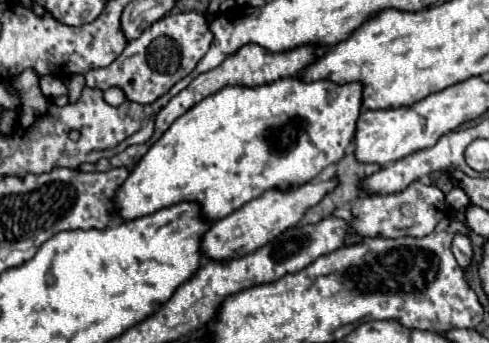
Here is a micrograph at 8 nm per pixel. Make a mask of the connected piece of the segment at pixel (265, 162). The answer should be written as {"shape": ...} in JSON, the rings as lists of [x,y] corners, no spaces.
{"shape":[[[280,78],[256,88],[224,86],[180,116],[164,136],[142,156],[128,180],[116,192],[118,216],[134,220],[172,204],[192,200],[202,204],[206,220],[220,220],[240,210],[262,192],[278,186],[290,188],[316,178],[324,168],[336,164],[356,136],[356,122],[362,110],[362,82],[336,84],[330,80],[304,82],[302,78]]]}

